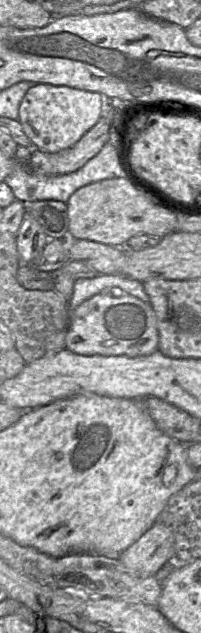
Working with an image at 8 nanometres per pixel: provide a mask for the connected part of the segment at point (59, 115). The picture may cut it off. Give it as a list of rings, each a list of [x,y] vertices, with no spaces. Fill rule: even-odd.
[[[37,83],[23,97],[19,106],[18,121],[38,150],[56,153],[78,142],[99,121],[101,115],[101,93]]]

